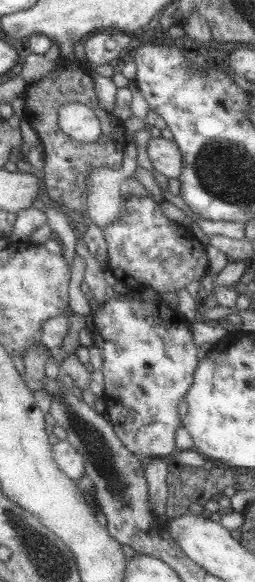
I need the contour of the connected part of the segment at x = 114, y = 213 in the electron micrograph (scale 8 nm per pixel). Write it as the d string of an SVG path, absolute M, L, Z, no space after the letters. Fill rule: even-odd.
M127 143L125 152L119 169L94 169L86 181L88 221L100 229L111 225L126 210L125 198L120 194L120 188L136 168L135 144Z

